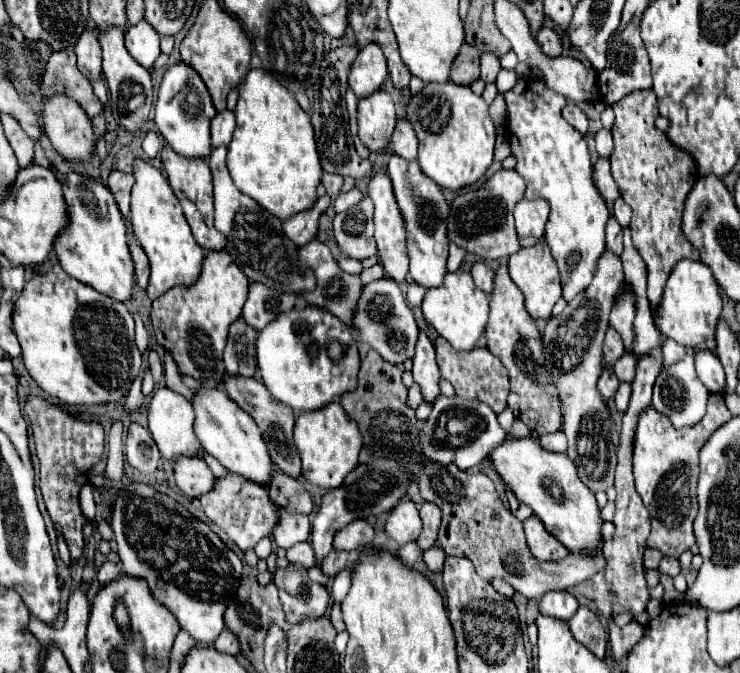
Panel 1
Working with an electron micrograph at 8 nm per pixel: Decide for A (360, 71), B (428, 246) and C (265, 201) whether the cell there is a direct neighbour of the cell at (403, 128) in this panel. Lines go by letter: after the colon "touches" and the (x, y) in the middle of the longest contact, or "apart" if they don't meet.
A: apart
B: touches (404, 158)
C: apart

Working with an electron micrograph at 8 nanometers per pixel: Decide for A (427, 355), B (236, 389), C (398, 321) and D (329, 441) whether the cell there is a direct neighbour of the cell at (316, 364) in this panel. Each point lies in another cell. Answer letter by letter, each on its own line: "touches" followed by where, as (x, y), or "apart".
A: apart
B: touches (274, 397)
C: touches (354, 336)
D: touches (317, 408)

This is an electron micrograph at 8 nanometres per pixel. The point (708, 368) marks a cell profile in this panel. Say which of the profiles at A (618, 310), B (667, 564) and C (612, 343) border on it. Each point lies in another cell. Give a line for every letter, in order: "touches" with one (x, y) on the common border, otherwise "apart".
A: apart
B: apart
C: apart

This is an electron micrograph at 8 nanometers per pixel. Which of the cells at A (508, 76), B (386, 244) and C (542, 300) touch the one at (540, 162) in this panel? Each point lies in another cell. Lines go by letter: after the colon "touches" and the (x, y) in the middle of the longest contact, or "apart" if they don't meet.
A: touches (512, 87)
B: apart
C: touches (556, 265)

